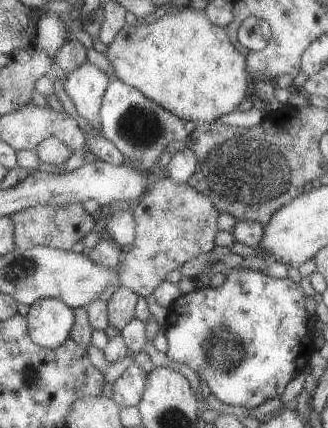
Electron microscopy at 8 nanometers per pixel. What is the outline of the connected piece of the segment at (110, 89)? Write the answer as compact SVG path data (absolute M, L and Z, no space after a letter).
M118 79L106 85L101 98L99 117L102 137L112 141L128 165L146 172L158 168L158 155L169 142L185 141L196 126L194 122L176 118Z

